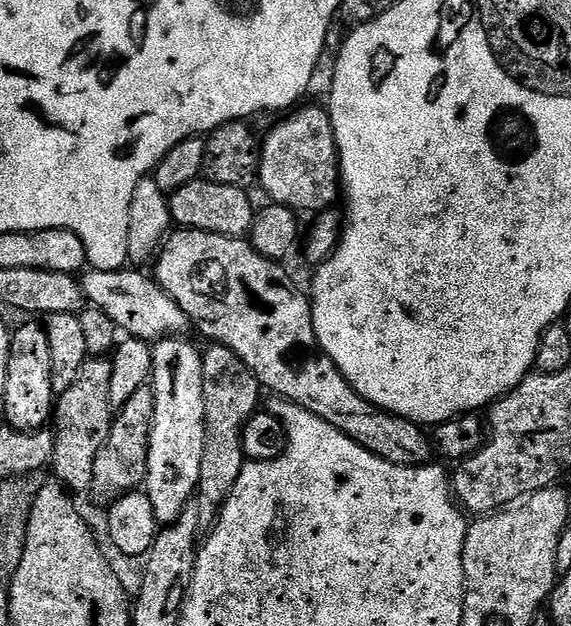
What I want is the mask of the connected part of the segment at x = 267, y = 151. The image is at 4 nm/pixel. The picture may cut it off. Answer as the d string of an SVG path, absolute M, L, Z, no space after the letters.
M301 106L299 109L293 110L291 113L285 114L284 119L281 123L276 123L268 131L268 136L265 134L263 136L260 145L260 178L258 180L259 186L262 188L264 186L264 191L269 196L267 197L271 202L282 205L283 207L288 207L294 212L305 213L304 211L309 211L309 213L315 213L317 211L325 211L328 207L337 206L338 200L336 198L341 198L342 195L342 176L340 174L340 151L336 148L336 134L334 133L334 125L332 124L332 116L328 114L327 110L323 106L320 107L304 107Z

